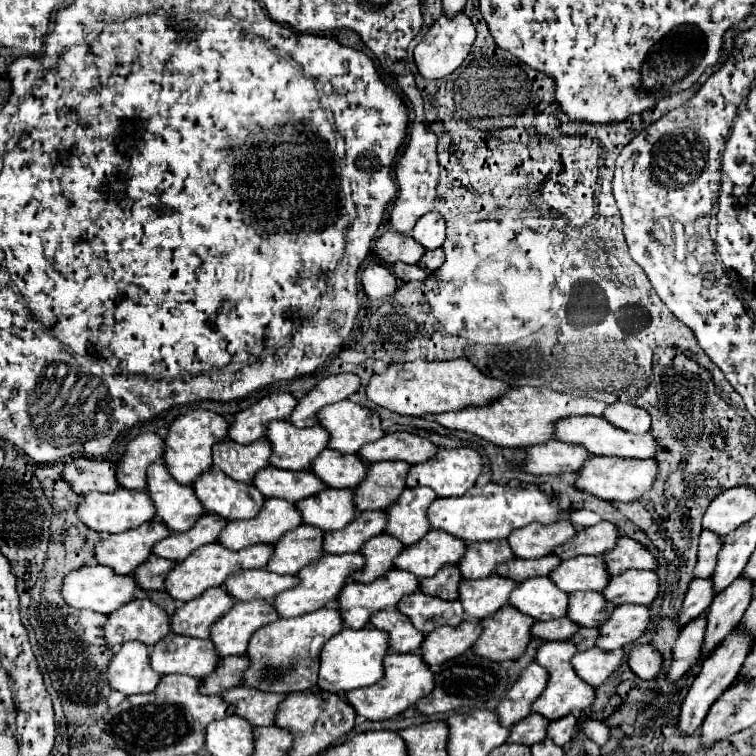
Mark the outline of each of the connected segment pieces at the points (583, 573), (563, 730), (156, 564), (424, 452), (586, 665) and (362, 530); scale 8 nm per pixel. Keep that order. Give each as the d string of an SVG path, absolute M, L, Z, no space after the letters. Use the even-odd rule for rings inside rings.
M576 556L562 560L550 578L556 582L556 586L560 586L560 590L566 590L568 594L586 590L602 592L610 582L608 566L602 556Z
M568 714L564 718L558 718L556 722L550 722L548 726L548 738L552 738L558 746L566 746L572 740L572 732L578 726L578 718Z
M152 554L152 558L148 558L148 562L140 566L140 570L136 570L134 578L144 590L164 590L164 580L172 568L174 568L172 560L158 558Z
M392 432L364 446L364 450L360 450L358 456L370 464L382 460L404 460L410 464L422 464L426 460L432 460L436 452L438 446L428 438L422 438L412 432Z
M600 648L578 652L574 662L576 674L592 686L602 686L610 676L614 676L622 666L622 650L606 652Z
M382 510L360 512L360 518L346 526L344 530L326 532L324 536L324 552L328 554L352 554L360 552L360 548L374 536L386 530L388 516Z

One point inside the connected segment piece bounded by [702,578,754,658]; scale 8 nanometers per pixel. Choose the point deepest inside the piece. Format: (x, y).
(724, 615)

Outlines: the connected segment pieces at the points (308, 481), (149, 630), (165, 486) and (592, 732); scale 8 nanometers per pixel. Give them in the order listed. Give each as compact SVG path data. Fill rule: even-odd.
M274 466L260 470L260 474L256 474L256 478L254 478L254 486L266 498L282 498L282 500L288 500L294 504L328 488L310 470L292 472L292 470L282 470L282 468L274 468Z
M136 598L108 616L104 624L106 646L140 640L154 646L170 634L170 616L150 598Z
M154 462L148 468L148 492L156 504L158 518L162 518L172 532L186 532L204 516L204 506L192 492L192 486L178 484L164 462Z
M586 720L584 726L582 726L582 730L598 746L604 746L604 744L610 742L610 726L606 726L600 720Z

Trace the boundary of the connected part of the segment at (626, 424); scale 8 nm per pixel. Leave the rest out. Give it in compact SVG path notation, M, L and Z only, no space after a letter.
M626 402L610 404L602 416L608 418L608 422L620 426L622 430L628 430L634 434L646 434L652 426L652 416L648 414L648 410Z

